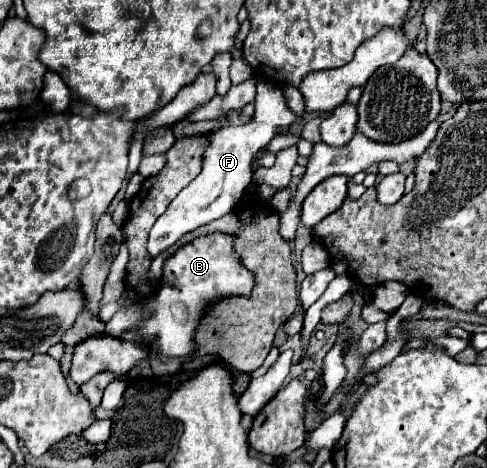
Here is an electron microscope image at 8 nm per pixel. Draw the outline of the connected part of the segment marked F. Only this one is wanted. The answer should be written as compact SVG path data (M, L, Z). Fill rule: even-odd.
M259 80L257 82L257 96L255 96L255 112L247 124L239 126L223 126L215 134L211 134L211 144L207 146L203 154L203 172L183 190L177 194L177 198L171 202L169 210L165 210L155 226L149 232L147 240L147 252L151 258L159 256L167 248L171 248L179 238L185 234L197 230L203 224L209 224L225 214L231 214L245 190L245 186L253 180L253 174L249 170L249 162L253 156L263 150L269 140L281 130L291 128L297 124L299 116L293 114L285 102L285 94L279 86L273 86L273 82Z

